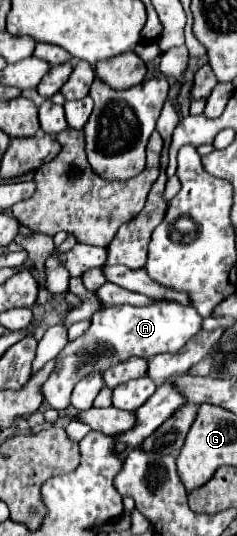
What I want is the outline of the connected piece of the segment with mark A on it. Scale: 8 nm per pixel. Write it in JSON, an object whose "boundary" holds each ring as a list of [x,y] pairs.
{"boundary":[[[153,302],[147,306],[111,306],[97,312],[91,320],[89,330],[69,342],[61,354],[57,356],[57,368],[53,376],[43,384],[45,400],[55,410],[65,410],[69,406],[73,386],[91,372],[105,372],[113,364],[127,360],[129,356],[141,356],[145,360],[153,358],[161,352],[177,352],[185,346],[185,342],[201,330],[201,316],[195,308],[181,308],[179,304],[169,302]]]}

